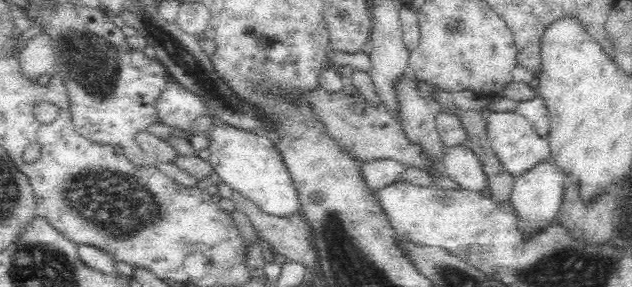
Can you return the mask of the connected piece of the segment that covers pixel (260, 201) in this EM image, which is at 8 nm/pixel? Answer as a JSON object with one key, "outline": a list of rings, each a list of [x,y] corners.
{"outline":[[[216,123],[210,129],[208,135],[208,153],[210,163],[214,167],[214,173],[234,191],[242,193],[244,197],[252,199],[254,205],[262,209],[266,215],[274,217],[286,217],[292,213],[300,213],[300,201],[298,201],[298,189],[294,185],[294,179],[288,171],[288,165],[284,161],[284,155],[276,141],[242,131],[238,127],[228,127],[222,123]]]}

